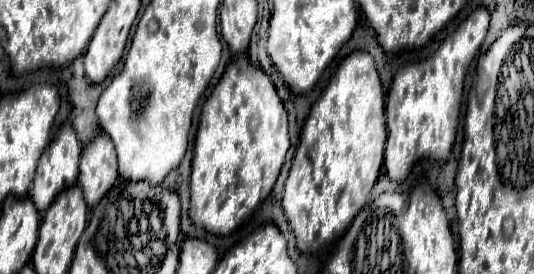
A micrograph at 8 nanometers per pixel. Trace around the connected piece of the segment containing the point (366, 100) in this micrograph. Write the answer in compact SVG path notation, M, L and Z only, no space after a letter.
M352 51L346 55L332 75L328 87L320 99L312 105L310 115L300 133L300 143L290 167L290 175L284 185L282 207L288 217L290 229L296 235L300 251L318 251L320 247L334 245L346 227L350 227L354 215L368 203L372 185L384 163L386 143L386 119L384 119L384 89L374 67L372 55L364 51Z

